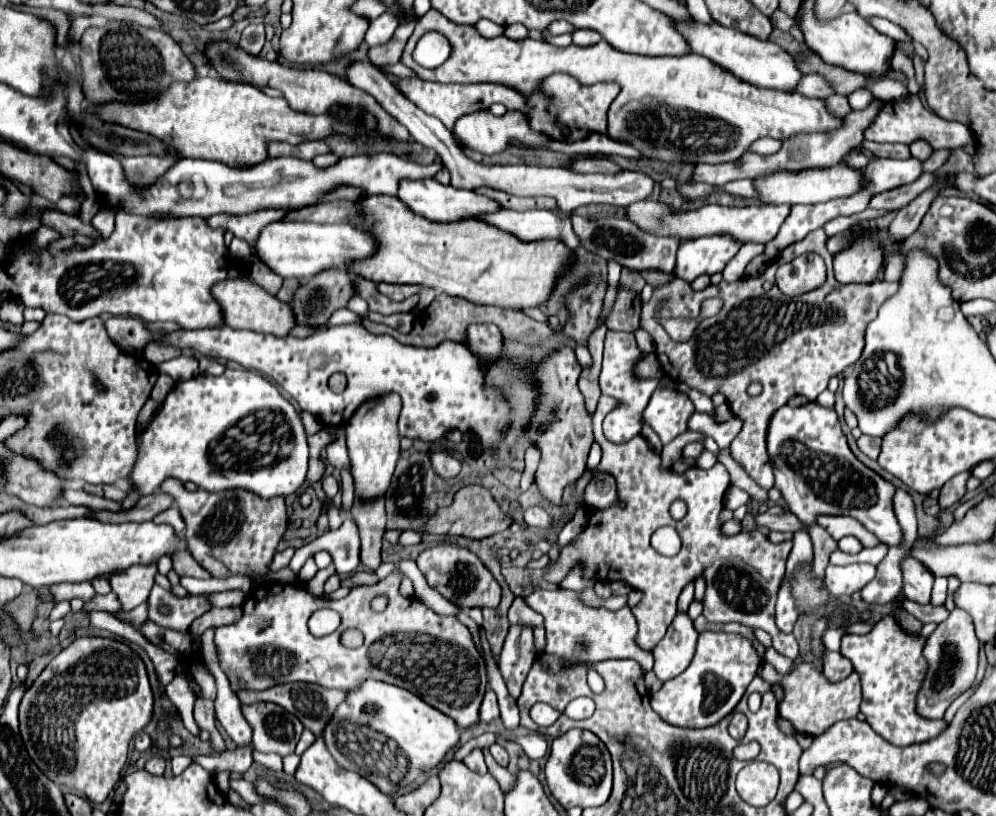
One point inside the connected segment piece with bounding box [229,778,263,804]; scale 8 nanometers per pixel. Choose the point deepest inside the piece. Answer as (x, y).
(244, 789)

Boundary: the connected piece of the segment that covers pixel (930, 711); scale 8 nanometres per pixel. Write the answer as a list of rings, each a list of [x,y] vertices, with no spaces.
[[[955,608],[949,614],[949,618],[945,622],[941,622],[937,626],[937,630],[927,638],[923,656],[929,662],[929,674],[917,696],[919,716],[923,716],[927,720],[943,718],[943,714],[951,706],[951,702],[973,684],[975,674],[977,674],[977,654],[979,654],[979,642],[975,636],[975,626],[971,622],[971,616],[965,610]]]

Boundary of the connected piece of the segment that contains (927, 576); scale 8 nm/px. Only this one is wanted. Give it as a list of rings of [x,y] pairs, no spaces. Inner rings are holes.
[[[903,558],[903,592],[909,600],[929,604],[933,588],[931,572],[915,558]]]

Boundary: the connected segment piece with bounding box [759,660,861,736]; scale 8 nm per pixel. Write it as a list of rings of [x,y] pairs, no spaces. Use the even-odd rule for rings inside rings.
[[[765,660],[759,668],[759,676],[763,680],[769,680],[771,684],[777,684],[783,688],[783,700],[777,706],[779,716],[785,718],[787,722],[791,722],[793,730],[797,730],[801,734],[819,736],[819,734],[823,734],[823,730],[827,730],[835,722],[855,718],[859,714],[861,682],[859,682],[859,676],[855,672],[849,678],[845,678],[843,682],[829,682],[814,663],[803,660],[803,662],[795,664],[783,676]]]

